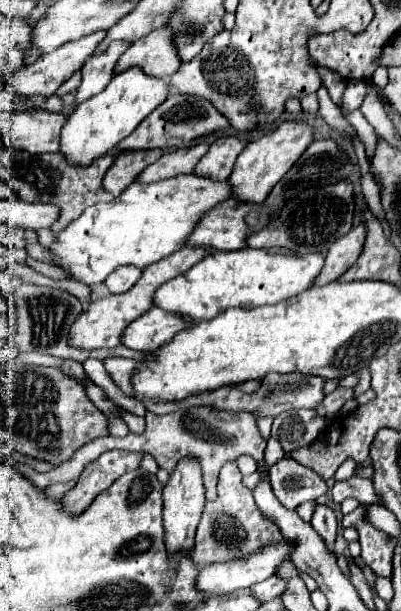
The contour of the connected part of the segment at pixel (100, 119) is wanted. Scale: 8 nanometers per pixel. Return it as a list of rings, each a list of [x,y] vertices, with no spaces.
[[[129,67],[121,73],[115,73],[101,93],[97,93],[89,101],[83,101],[69,117],[61,131],[59,151],[67,157],[67,161],[75,165],[89,165],[93,159],[105,153],[113,153],[115,145],[127,135],[131,135],[137,129],[137,125],[165,99],[167,83],[159,77],[147,77],[147,73],[141,67]]]

